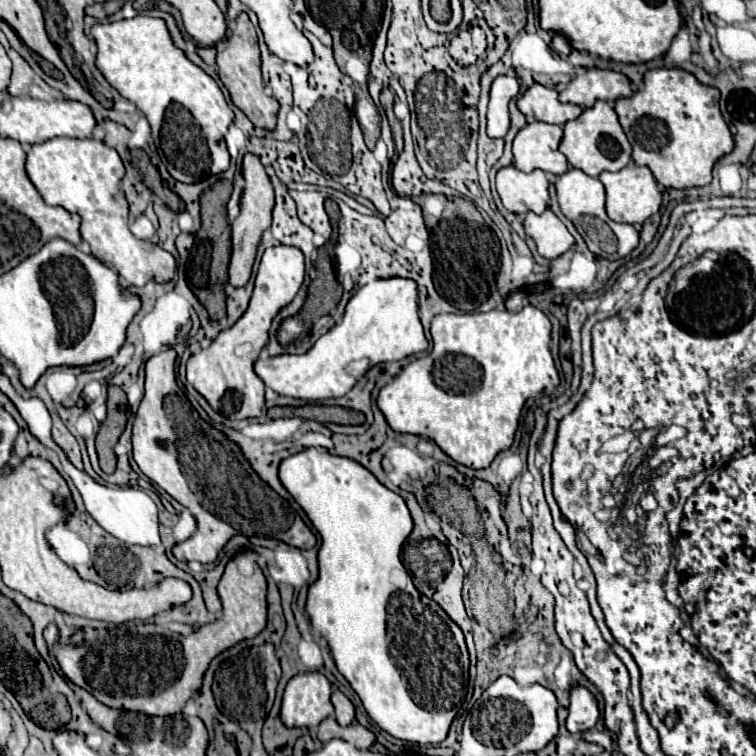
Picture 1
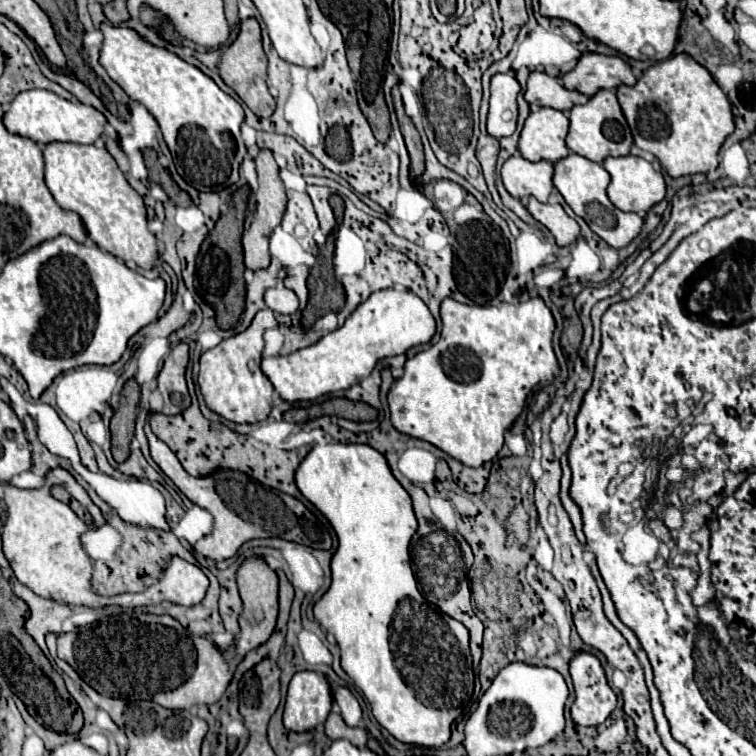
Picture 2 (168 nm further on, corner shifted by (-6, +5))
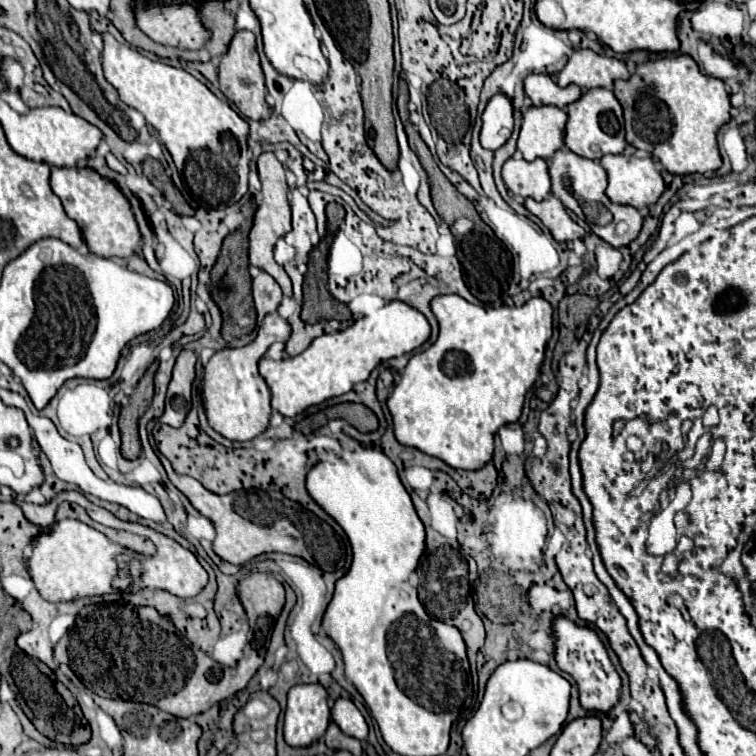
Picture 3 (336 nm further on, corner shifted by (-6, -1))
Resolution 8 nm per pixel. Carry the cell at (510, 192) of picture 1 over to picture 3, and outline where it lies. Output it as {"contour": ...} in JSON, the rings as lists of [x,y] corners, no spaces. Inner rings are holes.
{"contour":[[[508,158],[502,168],[504,182],[508,190],[516,196],[544,200],[550,194],[550,176],[548,176],[548,164],[542,158],[536,158],[532,162],[524,158]]]}

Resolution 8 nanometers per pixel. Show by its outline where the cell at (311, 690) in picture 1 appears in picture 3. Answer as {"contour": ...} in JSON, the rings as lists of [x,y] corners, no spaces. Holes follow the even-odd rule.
{"contour":[[[298,684],[288,692],[284,740],[288,746],[306,748],[324,736],[330,724],[326,690],[320,684]]]}

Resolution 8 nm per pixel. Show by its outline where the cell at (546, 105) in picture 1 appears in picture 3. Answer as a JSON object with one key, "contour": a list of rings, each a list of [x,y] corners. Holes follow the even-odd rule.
{"contour":[[[530,74],[524,80],[524,92],[532,100],[534,106],[558,106],[566,108],[574,100],[582,96],[582,88],[576,84],[570,84],[566,88],[560,88],[548,74]]]}

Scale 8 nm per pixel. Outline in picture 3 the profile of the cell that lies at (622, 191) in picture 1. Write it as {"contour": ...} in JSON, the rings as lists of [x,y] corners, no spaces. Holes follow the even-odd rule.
{"contour":[[[606,154],[600,164],[608,172],[606,196],[616,204],[630,204],[640,210],[656,204],[664,192],[664,180],[650,158]]]}

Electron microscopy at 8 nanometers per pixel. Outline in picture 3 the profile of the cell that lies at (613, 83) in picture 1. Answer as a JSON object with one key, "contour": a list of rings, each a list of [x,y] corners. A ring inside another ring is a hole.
{"contour":[[[580,48],[568,58],[568,64],[558,74],[558,86],[578,84],[580,88],[612,88],[614,80],[628,80],[630,72],[622,60],[600,56],[594,50]]]}

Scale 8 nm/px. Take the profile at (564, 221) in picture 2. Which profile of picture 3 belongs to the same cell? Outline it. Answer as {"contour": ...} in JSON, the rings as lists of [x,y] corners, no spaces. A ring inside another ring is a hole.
{"contour":[[[552,194],[546,196],[542,202],[536,202],[534,198],[526,198],[524,206],[542,220],[542,224],[550,230],[550,234],[558,242],[570,242],[576,238],[584,238],[586,234],[586,230],[570,218],[562,202]]]}

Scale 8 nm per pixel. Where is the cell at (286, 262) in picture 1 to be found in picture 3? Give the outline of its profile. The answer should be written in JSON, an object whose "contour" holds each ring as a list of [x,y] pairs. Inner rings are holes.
{"contour":[[[258,332],[256,340],[244,348],[218,350],[204,366],[204,408],[210,426],[228,440],[252,440],[268,428],[270,422],[270,388],[258,372],[258,360],[266,354],[276,336]]]}

